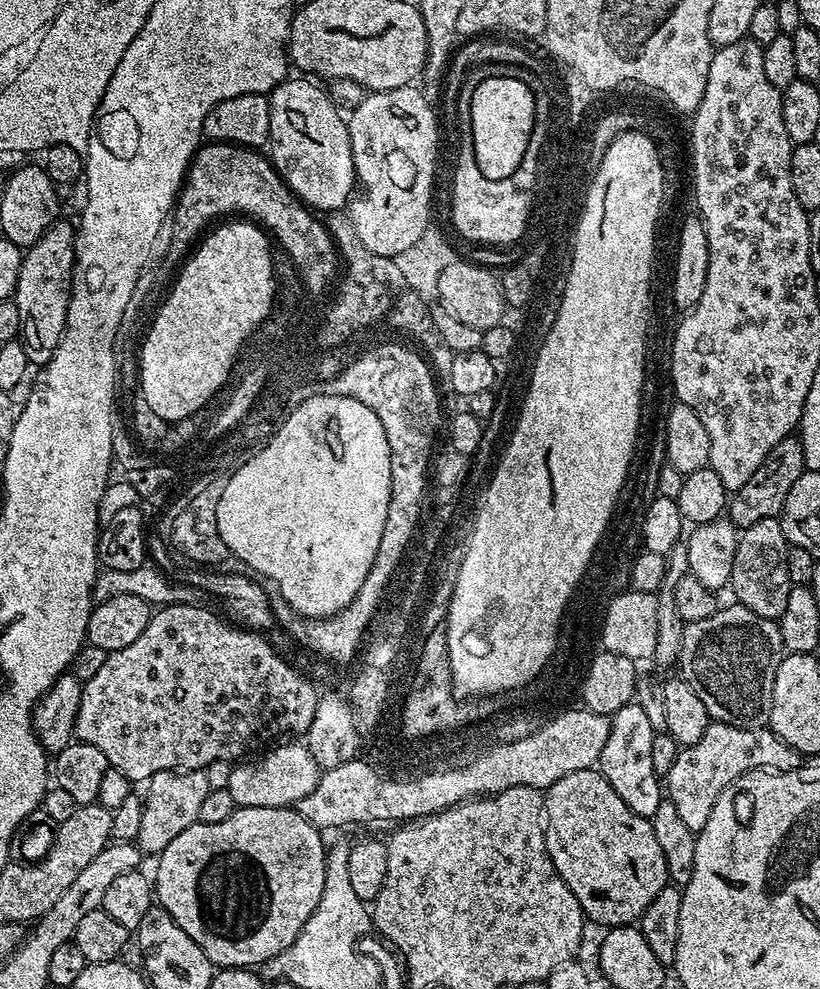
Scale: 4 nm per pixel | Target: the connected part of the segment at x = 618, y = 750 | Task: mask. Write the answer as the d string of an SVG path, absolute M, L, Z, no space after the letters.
M637 702L622 706L622 710L610 717L612 725L606 738L606 746L602 746L598 770L614 786L614 794L634 810L634 814L651 817L658 810L662 799L662 780L654 770L654 762L650 759L650 749L654 747L657 733L652 731L646 713Z

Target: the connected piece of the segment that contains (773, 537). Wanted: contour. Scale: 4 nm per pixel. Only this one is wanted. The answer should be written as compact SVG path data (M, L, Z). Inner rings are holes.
M774 516L762 518L762 522L754 522L754 526L739 533L730 589L743 608L754 610L754 614L767 620L779 621L782 610L786 610L786 598L790 598L790 590L794 586L790 582L790 574L786 574L789 547L787 538L782 534L780 521Z

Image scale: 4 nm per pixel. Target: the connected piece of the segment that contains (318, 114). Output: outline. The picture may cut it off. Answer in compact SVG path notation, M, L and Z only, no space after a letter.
M300 79L304 80L283 80L270 93L270 159L299 200L317 213L331 214L343 209L358 188L348 122L325 89L324 93L311 79Z

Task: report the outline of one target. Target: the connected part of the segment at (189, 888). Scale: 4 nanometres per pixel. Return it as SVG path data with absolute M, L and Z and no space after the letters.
M237 807L226 822L201 824L197 822L166 850L158 854L154 875L154 900L202 946L202 954L210 958L217 969L262 966L270 958L282 954L298 938L306 918L314 914L322 886L326 882L328 853L321 829L312 825L302 814L287 808Z

